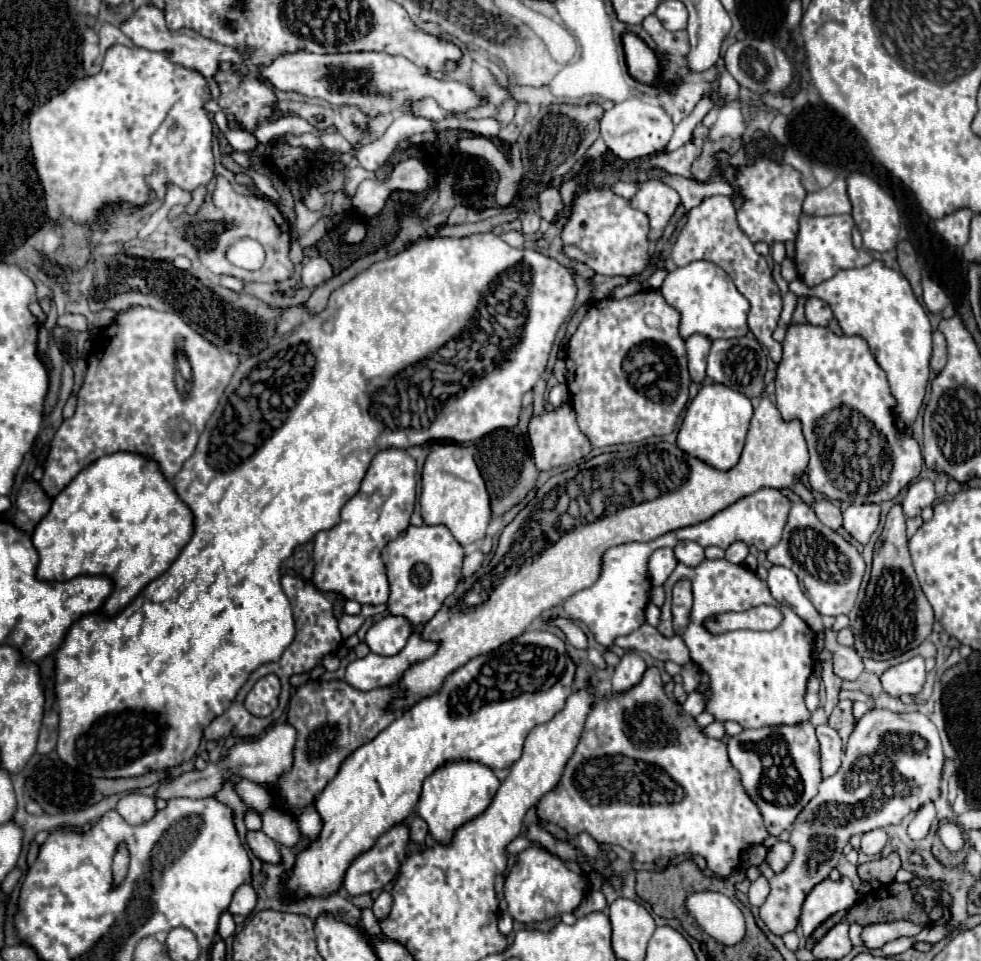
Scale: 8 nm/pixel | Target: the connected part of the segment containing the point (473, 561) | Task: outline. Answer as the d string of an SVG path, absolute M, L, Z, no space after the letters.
M476 550L476 552L470 552L466 558L464 558L464 568L462 568L462 574L464 576L472 576L480 566L482 566L482 562L484 562L484 554L480 552L480 550Z

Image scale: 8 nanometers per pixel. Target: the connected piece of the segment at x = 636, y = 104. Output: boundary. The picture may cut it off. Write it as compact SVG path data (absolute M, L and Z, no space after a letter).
M638 96L614 104L610 110L604 112L604 118L600 120L600 136L604 138L608 150L626 162L662 152L668 140L672 138L672 132L674 132L674 124L672 118L664 112L664 108L646 102Z

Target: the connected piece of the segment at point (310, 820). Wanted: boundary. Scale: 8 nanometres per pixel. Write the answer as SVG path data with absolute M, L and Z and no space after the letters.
M314 806L304 808L302 814L296 816L296 820L298 820L300 832L302 832L306 838L316 838L316 836L320 834L322 822L320 822L320 816L318 816L318 812L314 810Z

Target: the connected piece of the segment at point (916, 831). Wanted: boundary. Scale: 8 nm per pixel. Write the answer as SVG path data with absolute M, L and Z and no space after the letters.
M934 804L922 806L922 808L916 812L916 816L914 816L914 820L910 822L910 826L908 826L908 836L910 836L912 840L922 840L922 838L928 834L930 824L932 824L934 818L936 818Z

